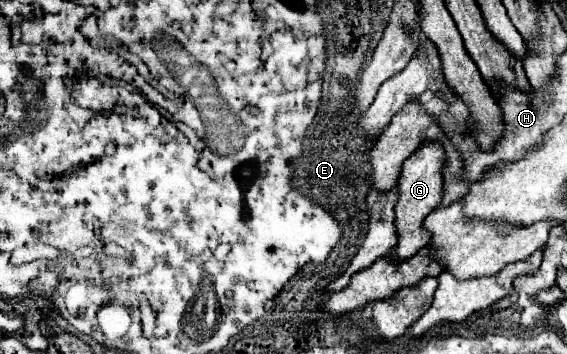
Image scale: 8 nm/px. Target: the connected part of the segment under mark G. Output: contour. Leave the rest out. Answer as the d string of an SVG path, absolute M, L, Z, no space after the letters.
M426 142L402 166L400 180L396 186L398 200L396 200L396 208L394 208L394 212L396 212L394 226L398 232L398 244L390 254L392 262L396 262L396 264L412 258L416 252L420 252L428 244L428 232L424 232L422 222L424 222L424 216L428 216L428 212L432 212L442 200L442 194L440 194L442 192L442 174L440 174L442 164L444 164L442 146Z

